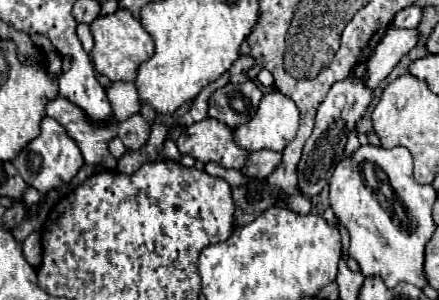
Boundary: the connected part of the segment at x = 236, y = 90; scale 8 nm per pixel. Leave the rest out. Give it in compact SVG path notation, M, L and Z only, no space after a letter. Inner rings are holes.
M248 80L244 84L226 84L224 88L218 88L210 100L208 100L208 116L216 118L230 128L238 128L254 118L260 100L262 90L256 82Z

